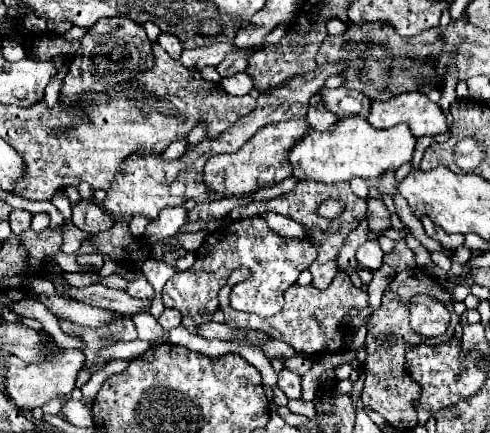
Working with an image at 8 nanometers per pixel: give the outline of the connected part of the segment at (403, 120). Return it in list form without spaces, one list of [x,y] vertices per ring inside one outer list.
[[[404,92],[388,102],[372,102],[368,122],[380,130],[408,124],[416,138],[444,134],[448,130],[442,108],[422,92]]]

